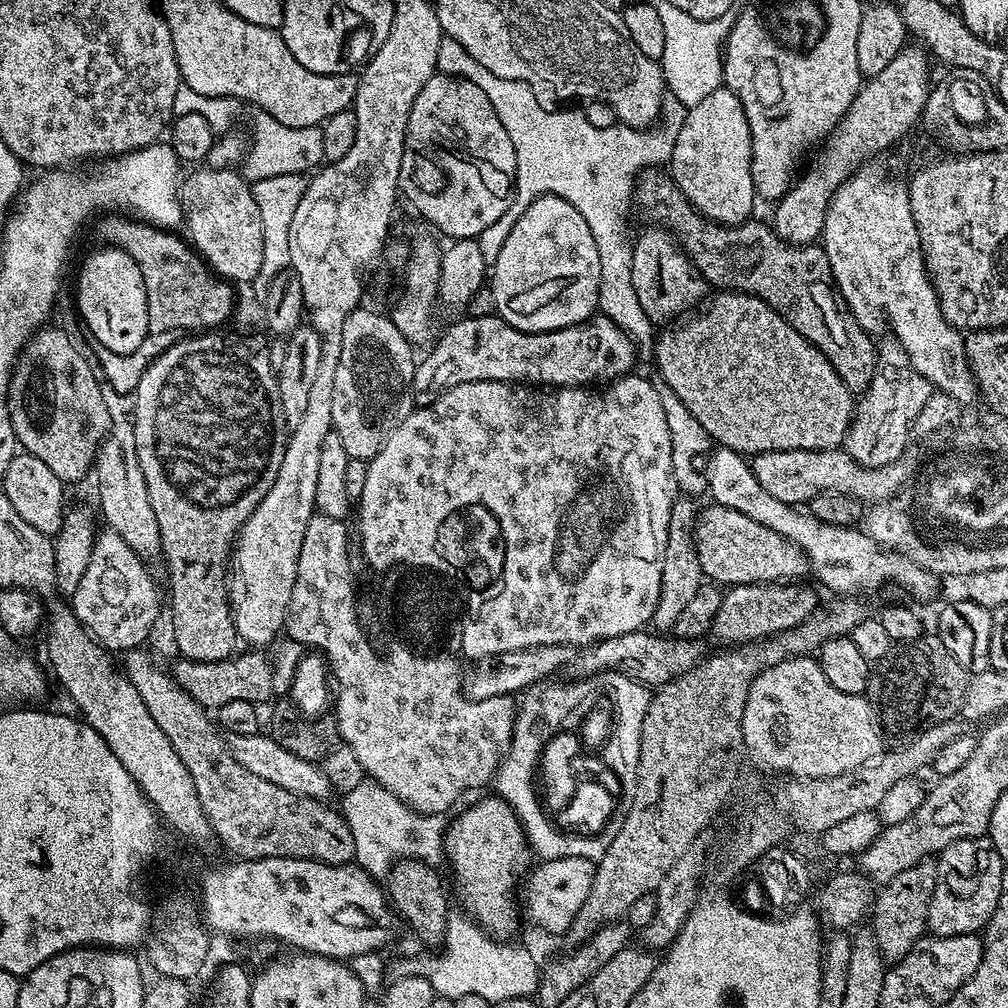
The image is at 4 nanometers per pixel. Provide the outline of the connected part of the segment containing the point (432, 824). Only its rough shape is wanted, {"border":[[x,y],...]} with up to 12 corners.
{"border":[[375,782],[343,793],[354,860],[384,878],[397,860],[445,859],[443,815]]}

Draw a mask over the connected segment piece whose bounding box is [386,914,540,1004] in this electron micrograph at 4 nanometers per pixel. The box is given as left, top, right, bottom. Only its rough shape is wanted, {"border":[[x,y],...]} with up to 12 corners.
{"border":[[449,915],[438,954],[396,958],[389,983],[426,978],[448,999],[531,997],[539,963]]}

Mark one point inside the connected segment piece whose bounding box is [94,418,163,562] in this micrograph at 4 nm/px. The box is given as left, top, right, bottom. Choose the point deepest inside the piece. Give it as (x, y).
(124, 501)

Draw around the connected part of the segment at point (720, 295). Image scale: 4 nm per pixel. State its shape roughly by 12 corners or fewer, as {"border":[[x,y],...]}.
{"border":[[762,298],[659,329],[663,385],[719,447],[843,445],[854,394]]}

